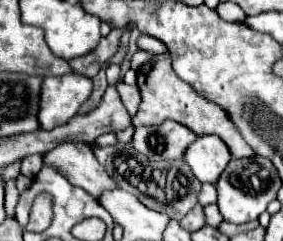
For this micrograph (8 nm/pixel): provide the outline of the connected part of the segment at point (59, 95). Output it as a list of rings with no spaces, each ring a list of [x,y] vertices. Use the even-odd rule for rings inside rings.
[[[81,74],[45,78],[41,84],[37,112],[39,126],[43,130],[53,130],[55,126],[69,122],[77,114],[81,104],[89,98],[91,90],[91,80]]]

